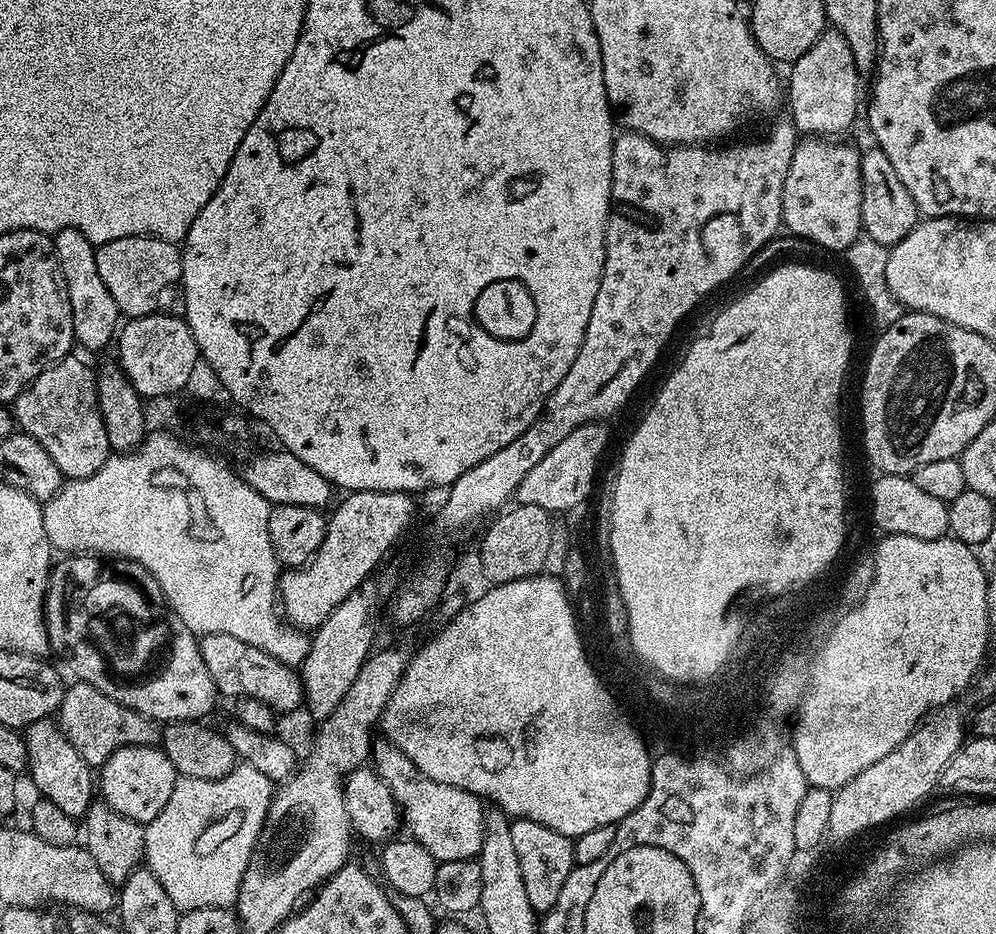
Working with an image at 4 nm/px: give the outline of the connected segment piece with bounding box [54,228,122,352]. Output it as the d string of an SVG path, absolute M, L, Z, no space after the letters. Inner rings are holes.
M64 228L61 232L55 233L56 257L58 266L64 275L66 282L66 294L70 298L70 310L74 318L75 343L80 344L88 352L96 352L104 348L108 343L113 343L118 332L118 325L122 317L118 306L114 302L110 290L98 278L98 266L96 265L97 245L92 243L82 230ZM117 323L117 324L116 324Z

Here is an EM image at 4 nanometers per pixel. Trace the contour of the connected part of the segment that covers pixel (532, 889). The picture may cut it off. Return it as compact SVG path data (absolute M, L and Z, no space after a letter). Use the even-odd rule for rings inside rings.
M513 819L510 823L510 839L518 854L522 886L526 888L526 898L530 898L530 906L537 914L550 911L554 902L558 902L558 894L562 894L562 886L566 886L566 878L570 878L576 864L572 840L558 834L558 830L550 830L538 822L518 819Z

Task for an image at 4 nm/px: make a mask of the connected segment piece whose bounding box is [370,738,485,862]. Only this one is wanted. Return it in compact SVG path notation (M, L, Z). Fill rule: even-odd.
M380 738L373 743L370 760L382 782L388 784L390 794L394 794L403 827L408 827L407 835L411 839L426 846L438 862L479 857L484 841L485 805L481 797L458 786L446 786L426 778L426 774L422 774L418 766L414 766L414 762L410 762L410 758L389 744L387 739Z

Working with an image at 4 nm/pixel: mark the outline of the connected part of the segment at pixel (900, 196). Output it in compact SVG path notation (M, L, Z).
M866 147L860 154L860 177L862 178L862 232L874 242L891 246L906 238L910 230L918 223L918 213L910 190L902 186L890 158L881 148Z

